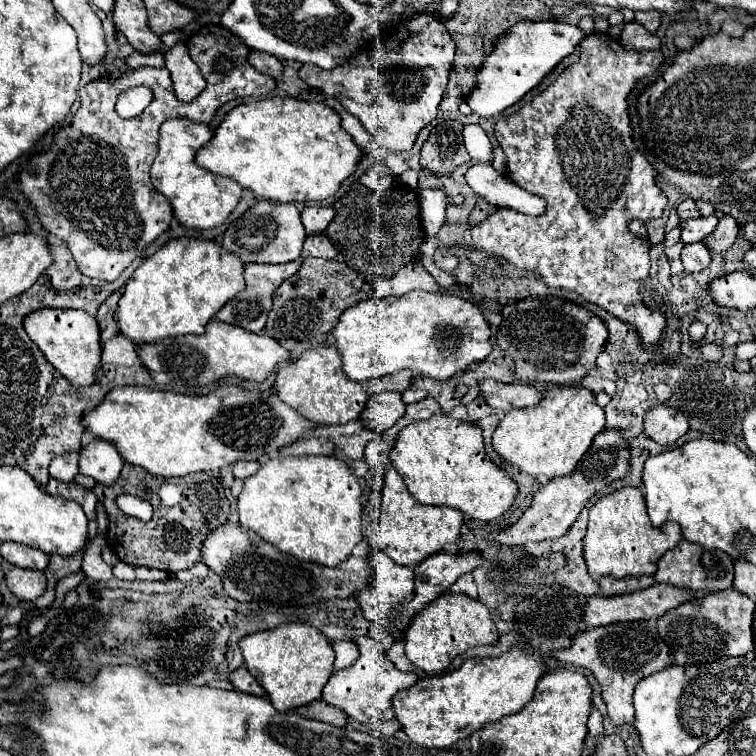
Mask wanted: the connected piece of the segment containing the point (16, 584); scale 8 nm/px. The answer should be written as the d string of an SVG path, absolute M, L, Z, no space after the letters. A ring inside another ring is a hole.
M3 561L1 565L3 573L5 573L5 583L11 589L11 593L21 599L21 601L35 601L37 597L41 597L47 589L47 577L45 571L37 571L37 569L23 569L23 567L15 567L7 561Z

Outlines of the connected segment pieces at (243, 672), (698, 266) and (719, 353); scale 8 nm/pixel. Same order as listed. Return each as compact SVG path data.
M245 667L235 669L235 671L231 673L229 681L233 683L235 689L239 689L239 691L243 691L243 693L251 693L251 695L259 695L259 697L265 697L265 695L267 695L267 693L263 691L263 687L259 687L257 679L255 679Z
M693 243L693 245L685 245L681 251L681 263L685 267L685 271L695 273L705 269L711 263L711 255L705 243Z
M701 343L701 345L697 345L697 347L703 351L703 357L705 357L707 361L719 361L719 359L723 357L723 349L721 349L721 345L717 345L717 343L711 343L711 345Z

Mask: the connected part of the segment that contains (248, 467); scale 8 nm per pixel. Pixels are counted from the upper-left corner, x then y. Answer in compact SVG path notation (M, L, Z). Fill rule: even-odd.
M239 461L233 465L233 475L239 479L247 479L249 475L257 473L259 469L259 461Z

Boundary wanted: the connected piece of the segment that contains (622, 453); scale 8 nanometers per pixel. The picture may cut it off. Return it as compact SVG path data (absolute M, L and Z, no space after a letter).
M605 431L595 437L591 449L579 459L575 471L571 475L563 475L559 479L551 479L547 485L539 487L533 497L531 507L513 523L509 529L487 535L489 543L505 545L505 547L523 547L527 543L537 543L545 539L557 539L567 533L567 529L575 523L581 509L587 501L603 491L611 481L625 477L629 471L629 445L621 437L619 431Z

